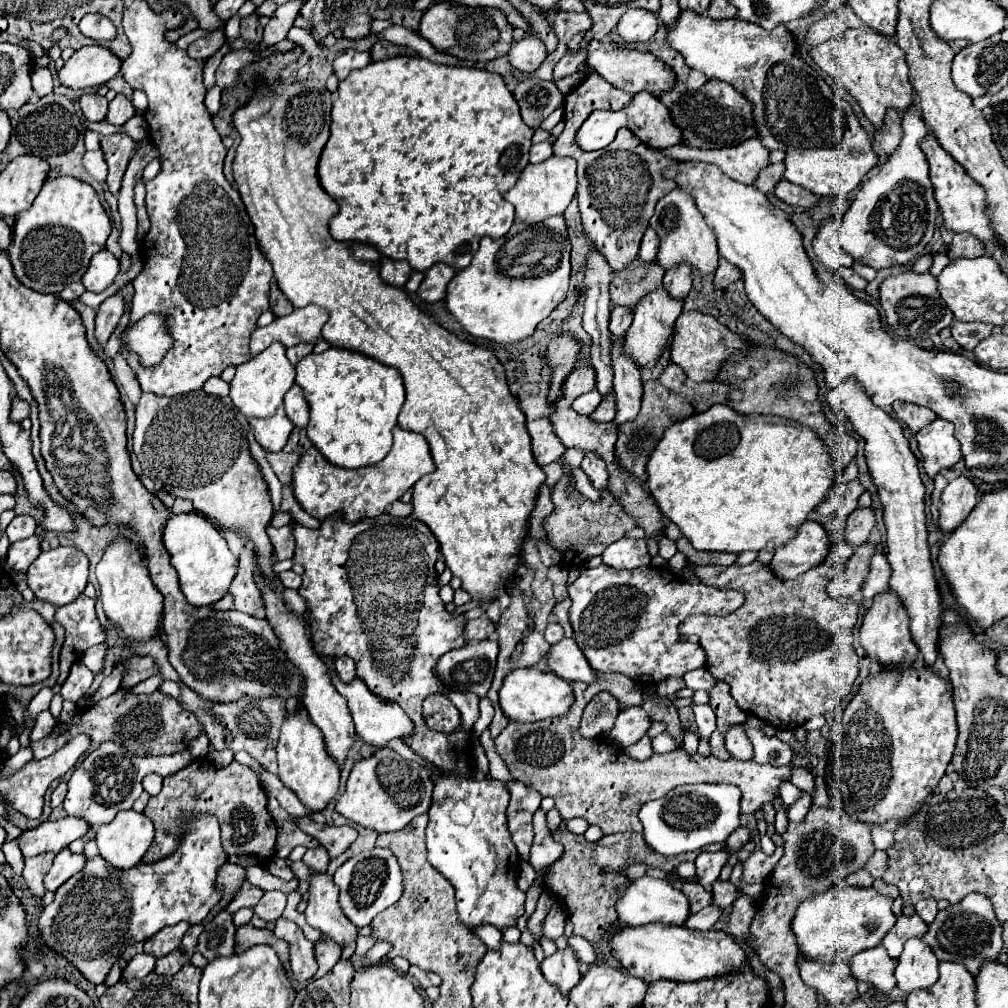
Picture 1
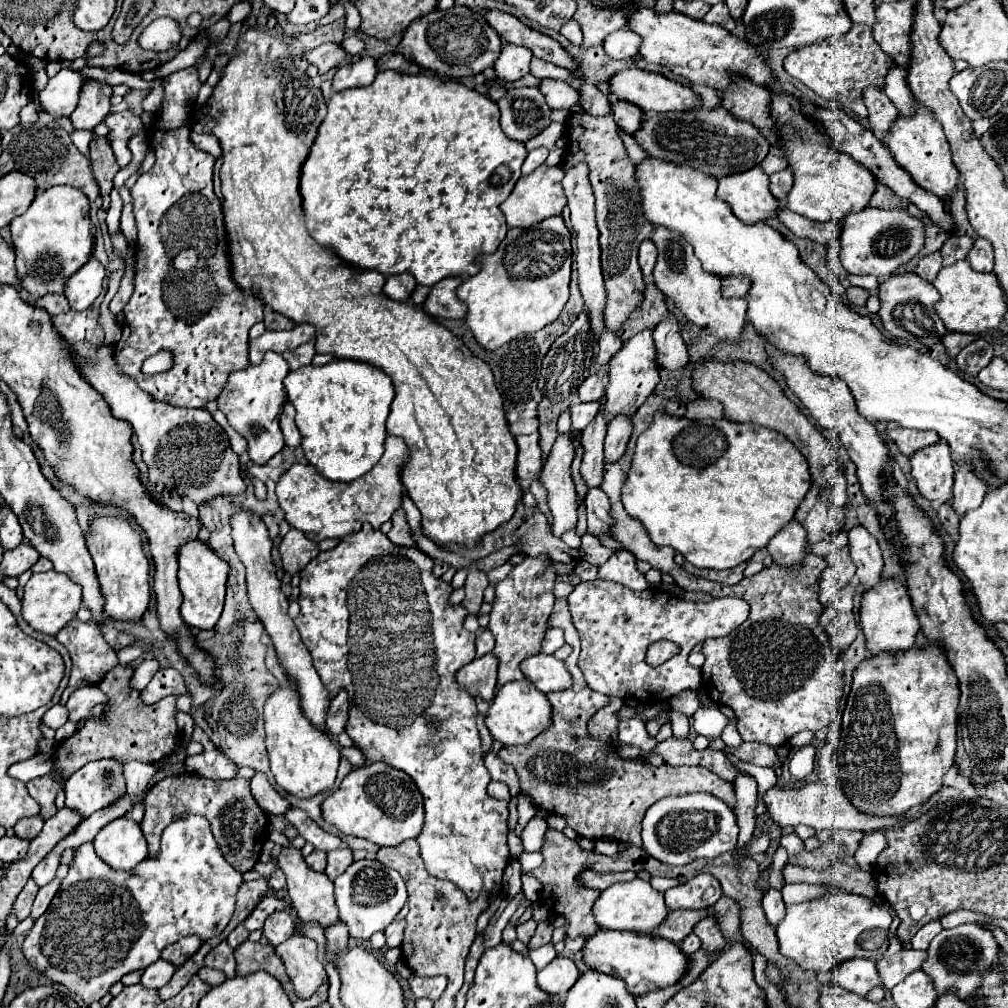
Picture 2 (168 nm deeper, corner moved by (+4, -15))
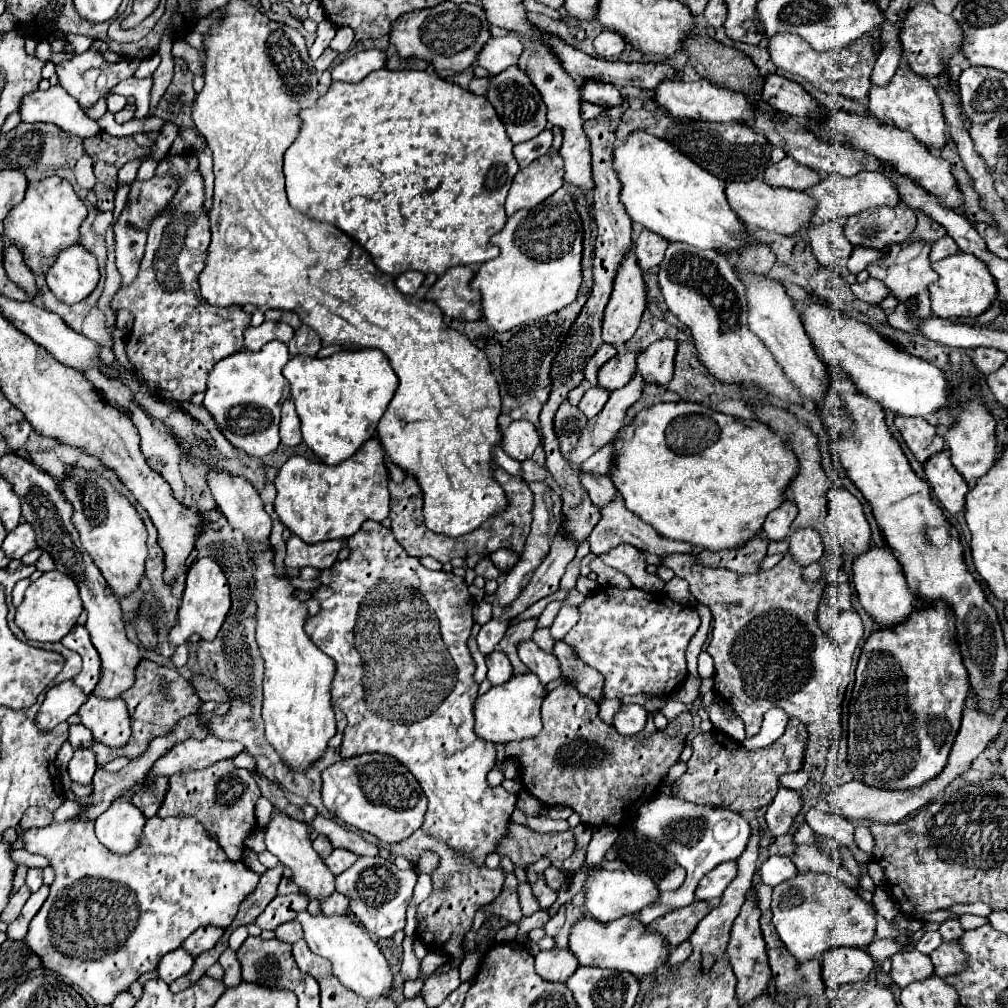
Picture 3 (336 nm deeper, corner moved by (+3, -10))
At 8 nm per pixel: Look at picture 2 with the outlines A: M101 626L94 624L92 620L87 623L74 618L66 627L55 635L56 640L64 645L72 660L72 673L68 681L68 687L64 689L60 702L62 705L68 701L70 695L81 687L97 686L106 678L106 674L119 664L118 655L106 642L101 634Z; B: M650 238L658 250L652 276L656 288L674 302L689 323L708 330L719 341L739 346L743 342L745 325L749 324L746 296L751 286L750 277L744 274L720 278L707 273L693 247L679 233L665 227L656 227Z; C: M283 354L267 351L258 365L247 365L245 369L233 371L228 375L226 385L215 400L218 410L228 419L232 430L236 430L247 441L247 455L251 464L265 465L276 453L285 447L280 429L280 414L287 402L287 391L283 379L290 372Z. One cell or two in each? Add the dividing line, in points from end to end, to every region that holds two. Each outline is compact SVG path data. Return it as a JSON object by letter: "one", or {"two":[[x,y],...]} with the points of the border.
{"A":"one","B":{"two":[[723,278],[720,281],[721,292],[725,296],[745,297]]},"C":"one"}

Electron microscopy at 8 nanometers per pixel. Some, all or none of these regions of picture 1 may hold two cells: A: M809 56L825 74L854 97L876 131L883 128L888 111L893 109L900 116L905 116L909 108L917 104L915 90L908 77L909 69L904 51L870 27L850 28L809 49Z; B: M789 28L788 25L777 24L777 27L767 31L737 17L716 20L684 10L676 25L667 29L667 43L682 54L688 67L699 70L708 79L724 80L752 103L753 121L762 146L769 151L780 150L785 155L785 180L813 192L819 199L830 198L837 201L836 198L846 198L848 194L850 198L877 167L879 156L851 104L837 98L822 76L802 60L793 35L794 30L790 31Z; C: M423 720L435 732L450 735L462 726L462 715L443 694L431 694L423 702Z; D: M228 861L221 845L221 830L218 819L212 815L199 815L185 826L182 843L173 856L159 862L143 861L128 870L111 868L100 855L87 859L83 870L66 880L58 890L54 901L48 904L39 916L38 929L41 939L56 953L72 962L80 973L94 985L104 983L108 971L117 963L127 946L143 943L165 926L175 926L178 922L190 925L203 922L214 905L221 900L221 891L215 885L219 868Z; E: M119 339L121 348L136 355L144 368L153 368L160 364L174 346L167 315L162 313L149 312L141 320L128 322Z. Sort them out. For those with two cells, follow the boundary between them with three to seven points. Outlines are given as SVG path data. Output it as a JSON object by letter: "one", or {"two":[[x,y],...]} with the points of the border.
{"A":"one","B":"one","C":"one","D":"one","E":"one"}

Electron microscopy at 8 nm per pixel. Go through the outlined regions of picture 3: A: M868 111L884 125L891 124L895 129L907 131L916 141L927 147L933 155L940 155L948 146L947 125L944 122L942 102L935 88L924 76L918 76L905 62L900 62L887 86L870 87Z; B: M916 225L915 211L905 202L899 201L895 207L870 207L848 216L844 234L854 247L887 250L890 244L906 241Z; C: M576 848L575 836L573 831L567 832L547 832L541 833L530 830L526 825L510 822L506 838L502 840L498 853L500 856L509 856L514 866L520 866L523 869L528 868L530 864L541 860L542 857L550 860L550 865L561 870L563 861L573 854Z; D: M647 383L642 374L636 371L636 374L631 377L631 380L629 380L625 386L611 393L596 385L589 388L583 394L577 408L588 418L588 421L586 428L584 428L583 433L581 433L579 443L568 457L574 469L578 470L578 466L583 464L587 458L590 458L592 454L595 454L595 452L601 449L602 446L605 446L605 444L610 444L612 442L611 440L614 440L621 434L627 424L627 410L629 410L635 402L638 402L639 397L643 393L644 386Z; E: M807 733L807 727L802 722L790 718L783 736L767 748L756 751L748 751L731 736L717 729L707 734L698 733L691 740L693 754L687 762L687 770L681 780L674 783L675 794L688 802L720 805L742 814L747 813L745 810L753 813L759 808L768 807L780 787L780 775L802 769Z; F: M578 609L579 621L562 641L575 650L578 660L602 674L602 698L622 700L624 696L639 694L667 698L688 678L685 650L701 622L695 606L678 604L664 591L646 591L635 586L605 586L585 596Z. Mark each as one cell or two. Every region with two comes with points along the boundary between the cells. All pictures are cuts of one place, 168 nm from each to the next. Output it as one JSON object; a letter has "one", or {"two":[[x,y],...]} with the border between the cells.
{"A":"one","B":"one","C":"one","D":{"two":[[610,393],[602,408],[588,419]]},"E":"one","F":"one"}

